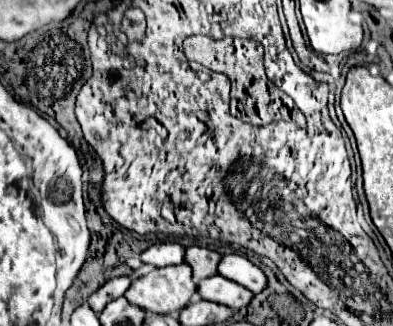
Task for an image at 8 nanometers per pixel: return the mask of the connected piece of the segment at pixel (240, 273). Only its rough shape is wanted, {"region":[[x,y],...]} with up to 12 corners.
{"region":[[224,255],[218,275],[250,289],[266,275],[242,255]]}

